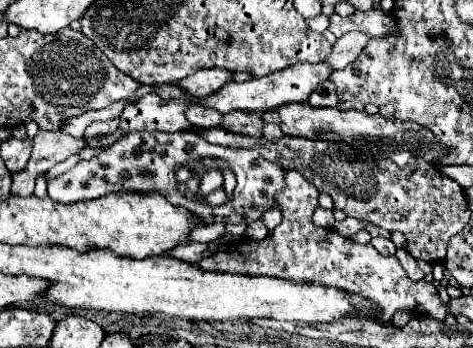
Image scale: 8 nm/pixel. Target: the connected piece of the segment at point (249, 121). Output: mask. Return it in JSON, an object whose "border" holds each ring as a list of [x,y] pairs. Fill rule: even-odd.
{"border":[[[234,110],[222,116],[220,128],[228,130],[228,132],[236,132],[236,134],[246,134],[246,136],[254,136],[260,138],[262,136],[262,114],[256,112],[244,112],[244,110]]]}

